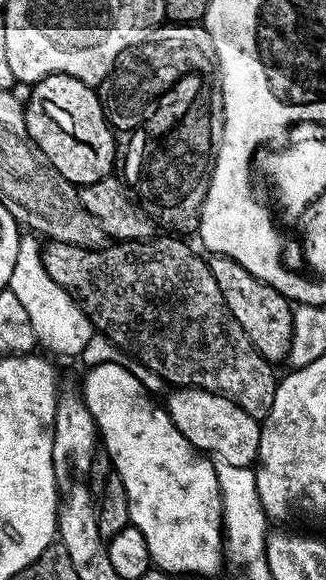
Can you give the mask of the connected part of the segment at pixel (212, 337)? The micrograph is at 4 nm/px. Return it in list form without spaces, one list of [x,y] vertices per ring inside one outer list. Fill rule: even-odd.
[[[175,234],[170,235],[163,237],[160,235],[158,238],[150,240],[115,242],[110,246],[102,247],[84,247],[82,244],[66,244],[65,242],[53,240],[43,248],[43,265],[49,274],[49,278],[53,278],[53,282],[57,282],[57,286],[64,288],[78,302],[81,310],[90,318],[91,325],[95,327],[96,333],[102,334],[104,332],[113,343],[120,344],[123,348],[128,348],[149,371],[156,372],[159,376],[164,376],[171,383],[171,386],[175,388],[204,388],[210,392],[216,392],[233,402],[237,402],[237,406],[241,406],[241,410],[245,410],[245,414],[249,414],[253,419],[261,422],[269,414],[269,410],[273,410],[277,375],[275,376],[274,370],[271,369],[274,368],[272,361],[266,360],[253,346],[253,342],[249,342],[245,330],[241,330],[241,326],[233,318],[231,311],[225,306],[225,298],[221,294],[221,286],[217,286],[217,278],[213,278],[213,270],[210,263],[206,259],[202,260],[183,241],[186,239],[180,238]]]

